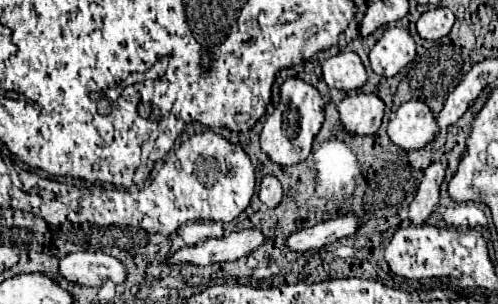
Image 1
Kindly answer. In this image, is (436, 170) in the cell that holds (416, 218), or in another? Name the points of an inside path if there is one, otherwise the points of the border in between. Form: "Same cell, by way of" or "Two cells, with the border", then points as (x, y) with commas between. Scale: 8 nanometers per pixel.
Same cell, by way of (425, 194)

